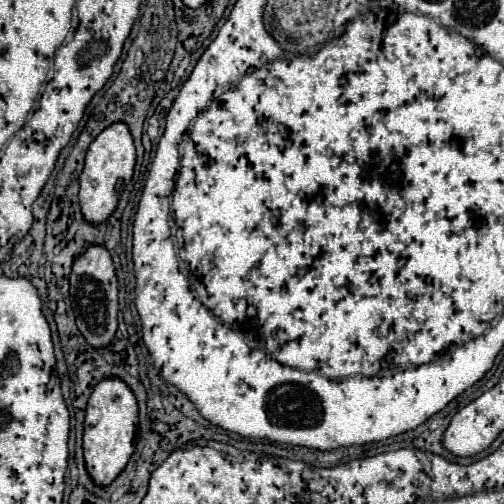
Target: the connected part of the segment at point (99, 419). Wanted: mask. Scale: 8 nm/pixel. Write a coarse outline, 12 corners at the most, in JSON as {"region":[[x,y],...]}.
{"region":[[123,380],[89,398],[85,468],[109,486],[135,450],[137,400]]}

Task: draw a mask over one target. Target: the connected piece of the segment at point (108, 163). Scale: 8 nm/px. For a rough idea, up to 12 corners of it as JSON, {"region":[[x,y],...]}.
{"region":[[111,124],[89,146],[79,206],[89,224],[117,208],[135,168],[125,124]]}

